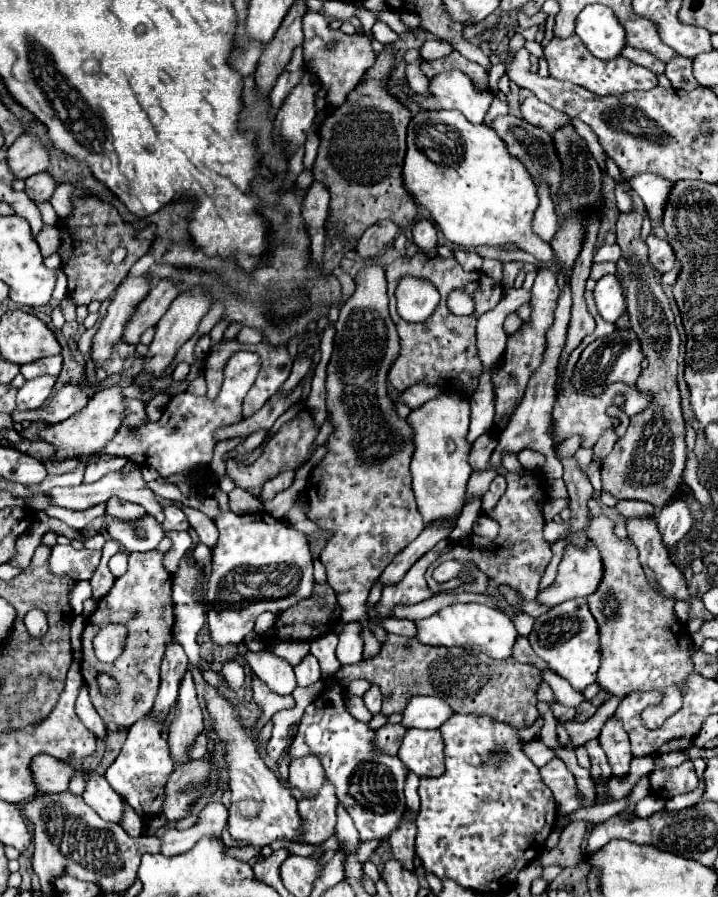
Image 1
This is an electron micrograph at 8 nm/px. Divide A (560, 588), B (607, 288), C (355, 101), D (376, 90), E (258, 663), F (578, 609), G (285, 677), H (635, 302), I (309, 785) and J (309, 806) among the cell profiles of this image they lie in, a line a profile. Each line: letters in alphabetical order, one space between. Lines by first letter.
A
B
C D
E G
F
H
I
J

